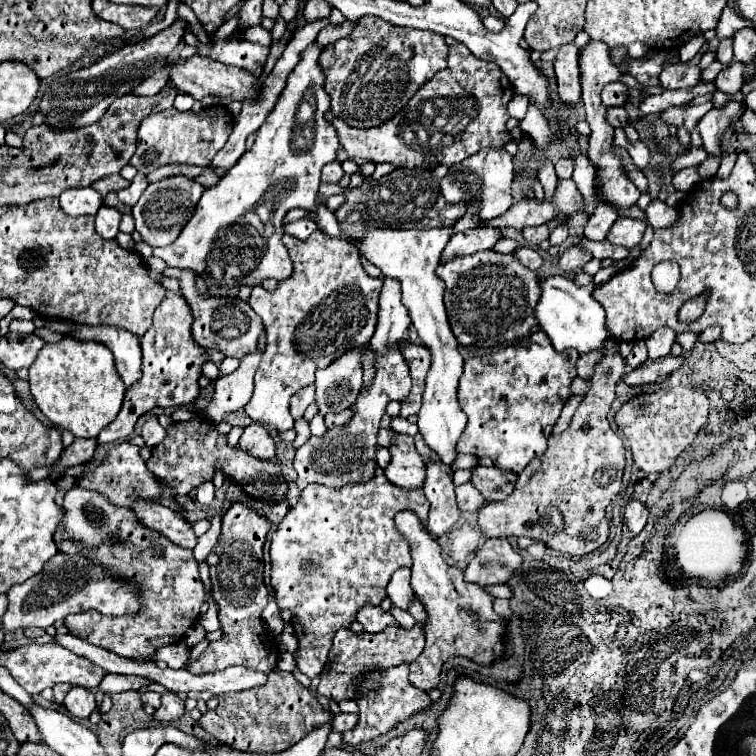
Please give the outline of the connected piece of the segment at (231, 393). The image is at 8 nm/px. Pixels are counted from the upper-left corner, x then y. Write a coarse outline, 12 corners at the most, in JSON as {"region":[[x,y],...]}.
{"region":[[266,333],[238,371],[216,379],[214,399],[202,411],[214,423],[250,401]]}

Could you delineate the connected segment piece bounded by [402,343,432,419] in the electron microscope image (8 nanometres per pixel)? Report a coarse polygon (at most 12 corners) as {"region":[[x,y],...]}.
{"region":[[404,343],[410,363],[410,403],[402,401],[402,417],[416,415],[432,355],[424,345]]}

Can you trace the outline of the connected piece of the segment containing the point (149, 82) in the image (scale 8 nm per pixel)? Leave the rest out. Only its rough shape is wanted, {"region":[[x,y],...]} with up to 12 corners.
{"region":[[168,69],[154,73],[134,95],[156,95],[168,83]]}

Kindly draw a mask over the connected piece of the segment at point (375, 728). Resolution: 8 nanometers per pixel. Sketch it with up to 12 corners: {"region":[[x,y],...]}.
{"region":[[408,665],[360,681],[346,745],[372,741],[432,705]]}

